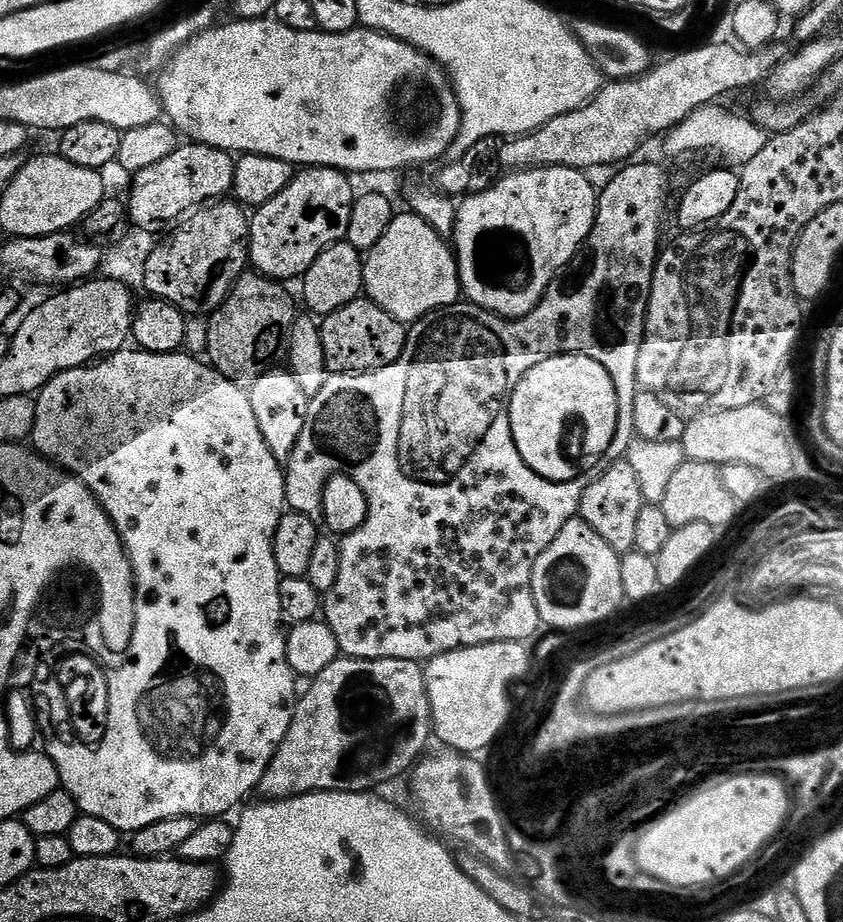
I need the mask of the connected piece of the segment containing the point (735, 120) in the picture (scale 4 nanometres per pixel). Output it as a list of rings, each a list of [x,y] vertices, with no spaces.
[[[719,103],[703,104],[694,110],[694,114],[677,124],[666,136],[669,150],[676,156],[684,156],[687,152],[713,152],[716,156],[733,160],[728,162],[736,166],[743,166],[750,162],[750,158],[756,157],[770,139],[769,133],[747,115],[739,116],[736,112],[727,112],[720,107]]]

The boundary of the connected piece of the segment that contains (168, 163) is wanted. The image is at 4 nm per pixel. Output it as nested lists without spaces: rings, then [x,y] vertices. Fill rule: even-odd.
[[[195,142],[181,143],[170,158],[131,177],[132,189],[126,193],[127,219],[133,220],[137,229],[148,232],[158,229],[159,224],[171,225],[185,214],[227,197],[232,191],[235,169],[233,153]]]

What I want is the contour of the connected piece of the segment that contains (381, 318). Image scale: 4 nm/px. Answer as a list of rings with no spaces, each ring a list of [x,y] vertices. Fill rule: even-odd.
[[[367,298],[351,300],[338,311],[323,317],[320,333],[322,350],[326,350],[326,366],[332,374],[374,372],[384,368],[399,358],[408,341],[405,325]]]

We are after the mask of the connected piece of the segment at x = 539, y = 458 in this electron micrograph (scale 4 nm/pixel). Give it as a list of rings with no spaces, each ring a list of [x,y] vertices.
[[[558,350],[542,358],[514,396],[514,432],[522,456],[546,478],[578,482],[602,466],[620,428],[620,384],[612,370],[584,350]]]

